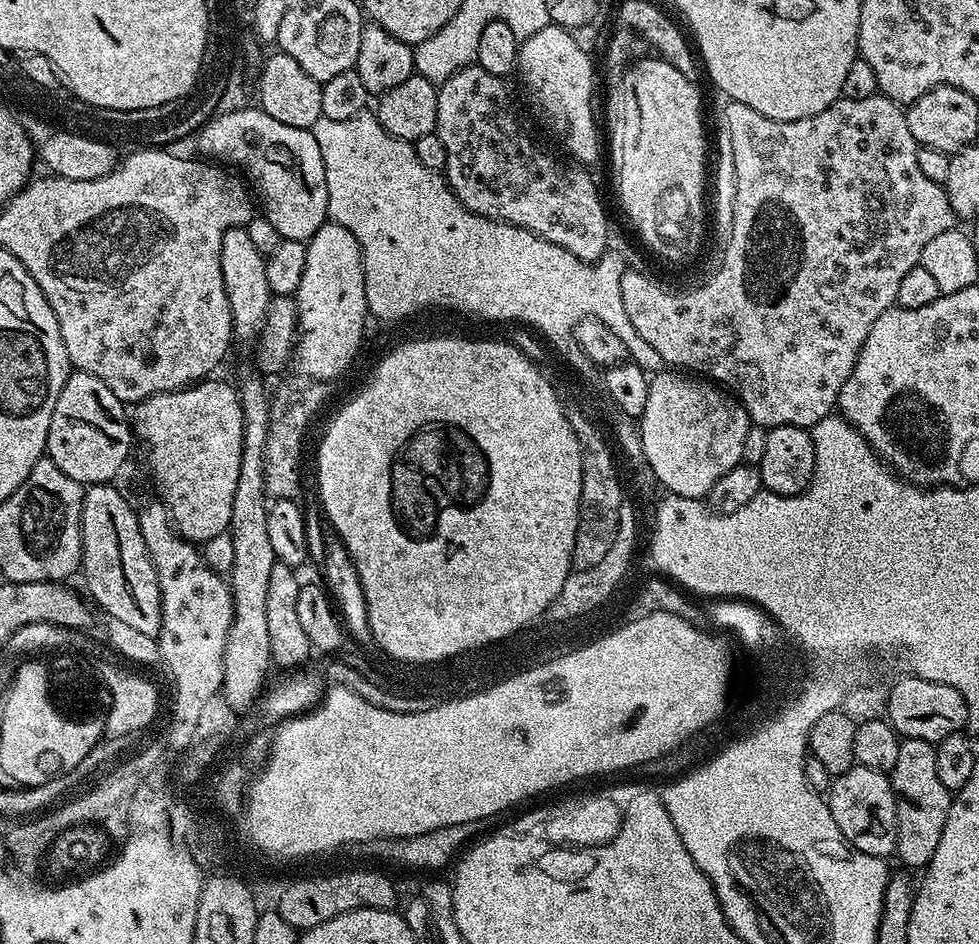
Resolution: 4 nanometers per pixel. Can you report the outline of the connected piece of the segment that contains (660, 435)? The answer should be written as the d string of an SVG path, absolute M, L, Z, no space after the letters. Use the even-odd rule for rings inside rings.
M665 370L657 372L649 379L649 394L646 399L646 406L643 414L638 417L638 427L640 430L640 441L642 442L642 450L645 451L646 461L653 467L656 475L656 484L664 487L673 496L685 496L691 500L699 500L707 497L708 492L718 482L718 478L722 478L730 470L734 470L737 464L743 461L742 446L746 446L746 430L750 426L748 411L741 406L740 401L733 398L727 391L721 390L715 383L709 382L704 378L697 378L692 374L685 374L680 370Z

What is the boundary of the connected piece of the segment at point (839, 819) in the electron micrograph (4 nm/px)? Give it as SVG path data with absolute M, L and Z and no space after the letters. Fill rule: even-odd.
M853 766L833 779L826 799L838 830L842 830L842 834L853 848L862 850L862 854L885 858L895 853L896 794L892 790L891 779L885 773Z

